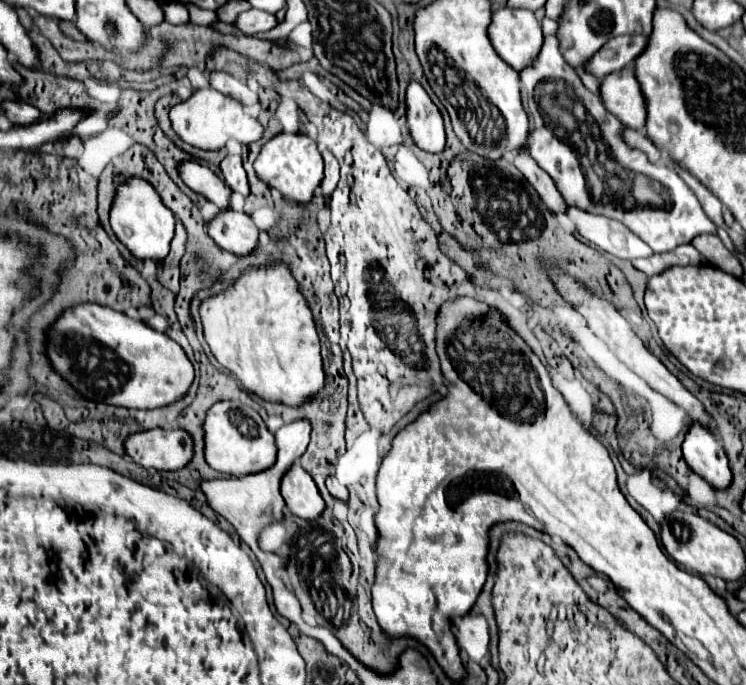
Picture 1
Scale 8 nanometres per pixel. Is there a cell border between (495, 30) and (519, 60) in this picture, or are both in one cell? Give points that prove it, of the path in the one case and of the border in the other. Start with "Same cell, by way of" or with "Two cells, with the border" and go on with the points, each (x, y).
Same cell, by way of (515, 57)

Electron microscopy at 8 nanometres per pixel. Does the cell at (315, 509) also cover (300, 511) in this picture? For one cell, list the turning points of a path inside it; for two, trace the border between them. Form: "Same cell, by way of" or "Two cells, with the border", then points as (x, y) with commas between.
Same cell, by way of (307, 511)

